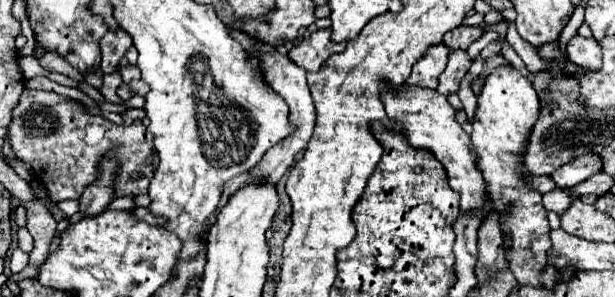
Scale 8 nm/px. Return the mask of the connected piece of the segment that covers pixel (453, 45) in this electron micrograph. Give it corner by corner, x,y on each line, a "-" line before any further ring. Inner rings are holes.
459,26
451,32
445,34
443,44
453,52
453,50
467,50
477,38
481,38
483,30
479,26

